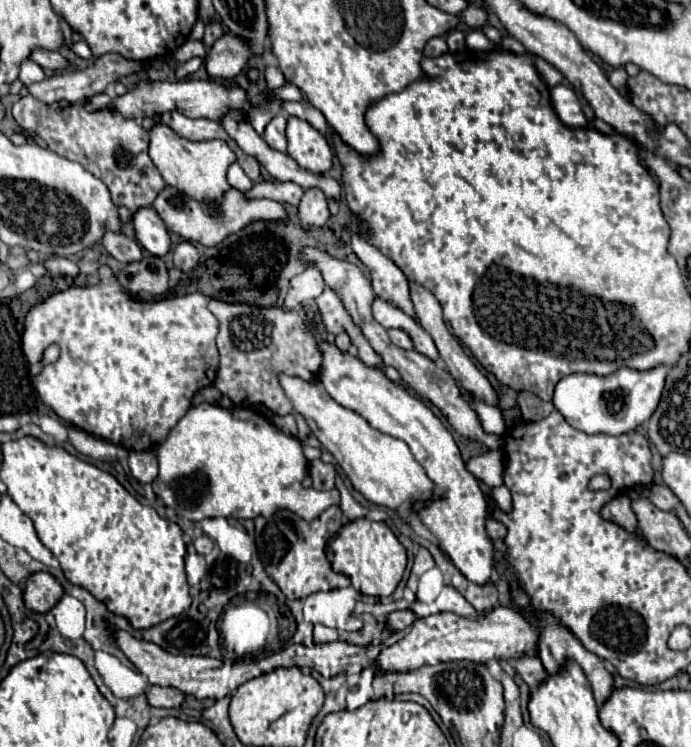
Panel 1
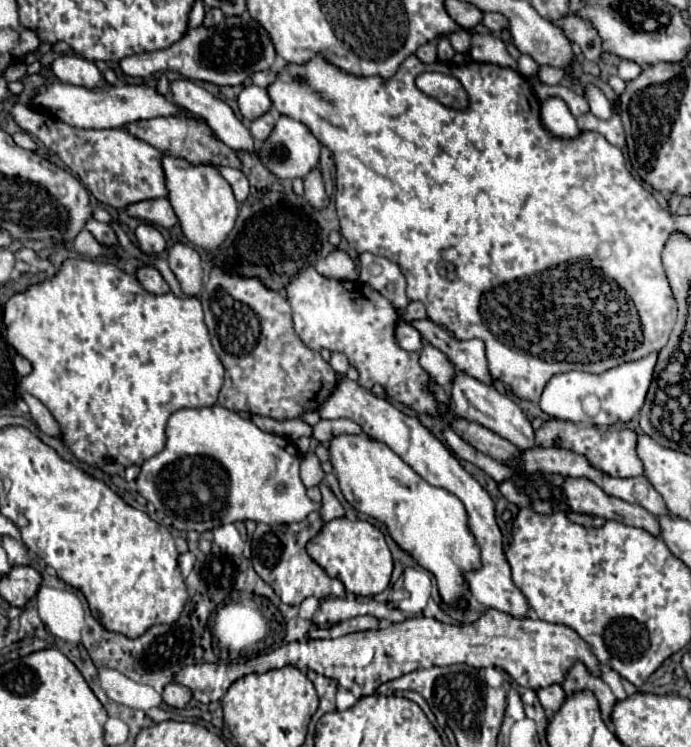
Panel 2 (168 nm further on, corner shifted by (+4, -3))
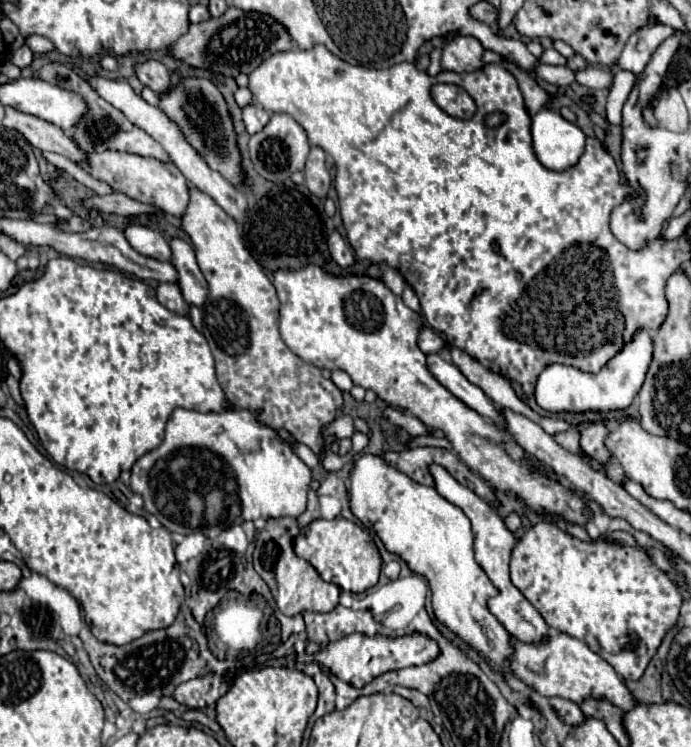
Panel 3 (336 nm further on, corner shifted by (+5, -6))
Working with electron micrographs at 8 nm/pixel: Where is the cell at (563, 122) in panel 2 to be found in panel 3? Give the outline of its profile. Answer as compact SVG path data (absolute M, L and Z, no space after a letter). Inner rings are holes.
M542 109L532 117L532 147L538 161L550 171L566 171L578 163L586 135L560 113Z

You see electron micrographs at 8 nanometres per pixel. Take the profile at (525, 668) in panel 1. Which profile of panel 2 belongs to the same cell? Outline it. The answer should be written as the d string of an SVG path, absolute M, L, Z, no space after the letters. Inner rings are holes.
M551 684L551 686L547 686L547 688L539 688L539 690L537 690L537 696L539 696L541 706L543 706L545 710L553 712L553 710L557 710L557 708L561 706L561 702L563 702L563 698L565 698L565 692L563 692L563 688L561 688L559 684Z

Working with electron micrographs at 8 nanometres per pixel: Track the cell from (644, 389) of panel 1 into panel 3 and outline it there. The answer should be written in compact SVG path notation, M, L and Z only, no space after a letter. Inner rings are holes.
M642 329L598 373L578 371L576 367L560 365L560 363L546 365L544 371L536 379L536 389L534 389L536 403L542 409L552 411L552 413L558 413L558 411L582 413L582 411L618 411L618 409L626 409L634 401L634 397L638 395L638 391L644 383L650 359L652 359L652 337L646 329Z

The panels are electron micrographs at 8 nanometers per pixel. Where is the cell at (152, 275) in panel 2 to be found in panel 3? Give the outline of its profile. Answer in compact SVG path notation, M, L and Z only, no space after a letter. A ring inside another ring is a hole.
M160 283L156 293L158 293L158 301L164 307L170 307L170 311L188 317L188 305L182 299L182 291L180 291L180 287L176 283Z

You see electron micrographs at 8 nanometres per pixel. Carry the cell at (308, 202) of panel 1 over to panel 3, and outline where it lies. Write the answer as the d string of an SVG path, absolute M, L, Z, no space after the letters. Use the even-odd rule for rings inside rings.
M312 147L306 161L306 169L304 169L306 187L318 197L326 197L330 187L330 173L326 171L324 159L326 159L326 153L320 147Z

